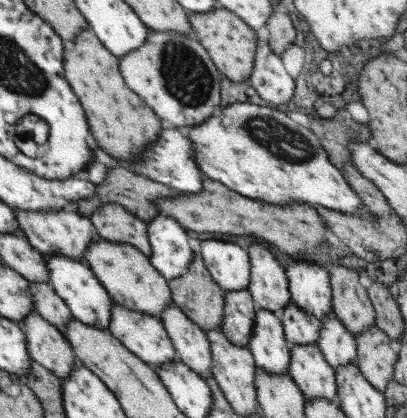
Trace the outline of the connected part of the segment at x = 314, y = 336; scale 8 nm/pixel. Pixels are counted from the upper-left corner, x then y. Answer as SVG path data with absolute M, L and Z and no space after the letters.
M288 303L277 314L283 327L284 339L290 345L310 345L318 341L320 321L304 309Z

